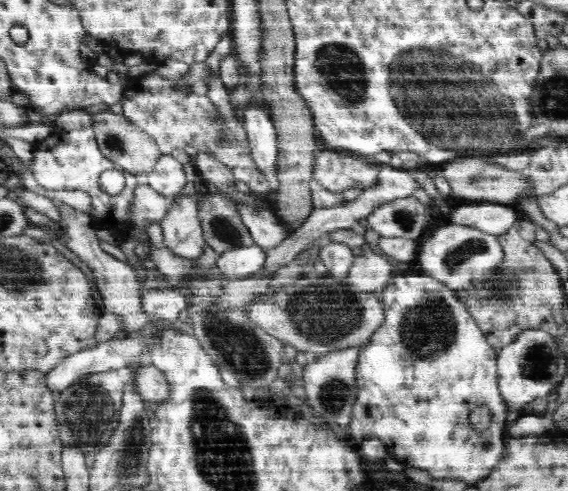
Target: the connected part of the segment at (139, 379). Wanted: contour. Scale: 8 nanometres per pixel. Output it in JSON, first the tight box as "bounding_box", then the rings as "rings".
{"bounding_box":[133,365,170,406],"rings":[[[151,365],[138,368],[133,375],[136,393],[150,406],[159,405],[170,395],[170,386],[161,369]]]}

